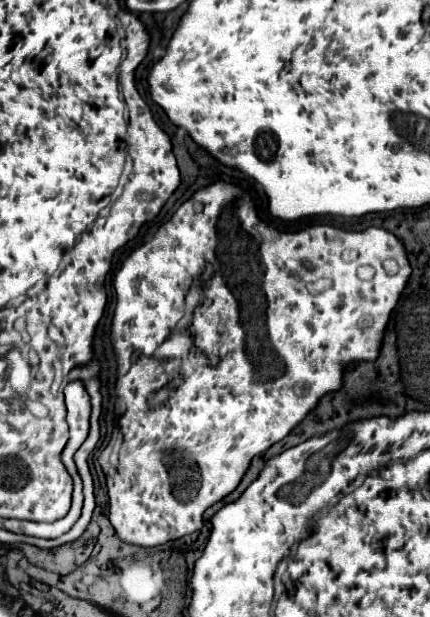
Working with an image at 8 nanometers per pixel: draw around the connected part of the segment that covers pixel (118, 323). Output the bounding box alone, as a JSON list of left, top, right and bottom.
[99,182,411,548]

